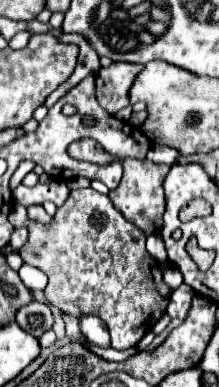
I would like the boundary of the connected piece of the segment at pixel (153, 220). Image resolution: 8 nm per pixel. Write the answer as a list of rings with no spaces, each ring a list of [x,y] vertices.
[[[125,158],[123,160],[123,178],[117,190],[111,192],[113,206],[137,228],[141,228],[147,236],[161,230],[161,220],[165,212],[165,192],[163,192],[163,180],[169,174],[171,166],[153,164],[149,160],[135,160]]]

